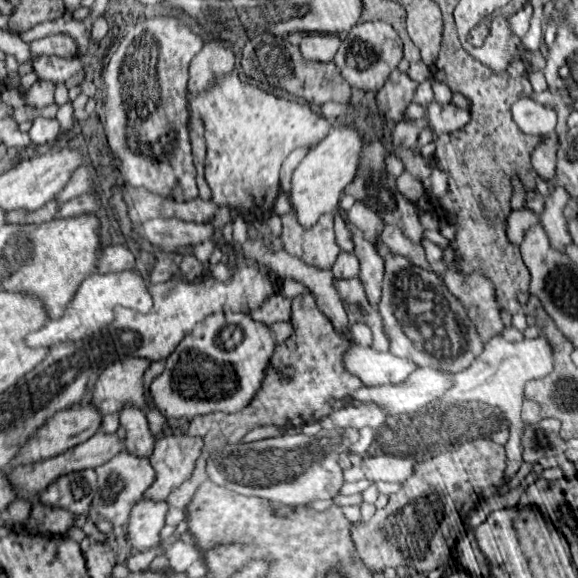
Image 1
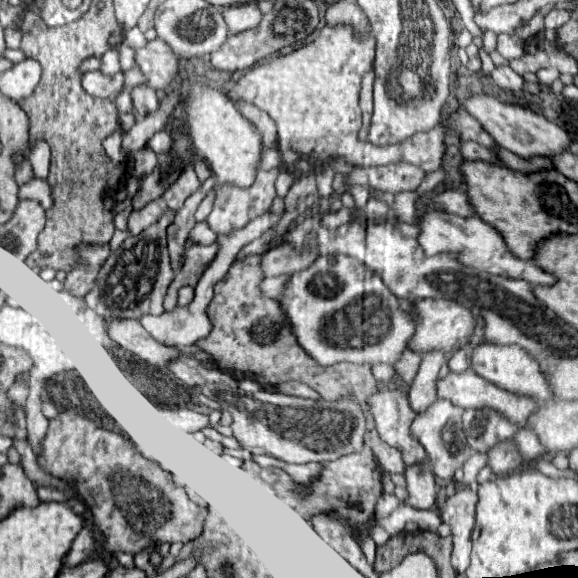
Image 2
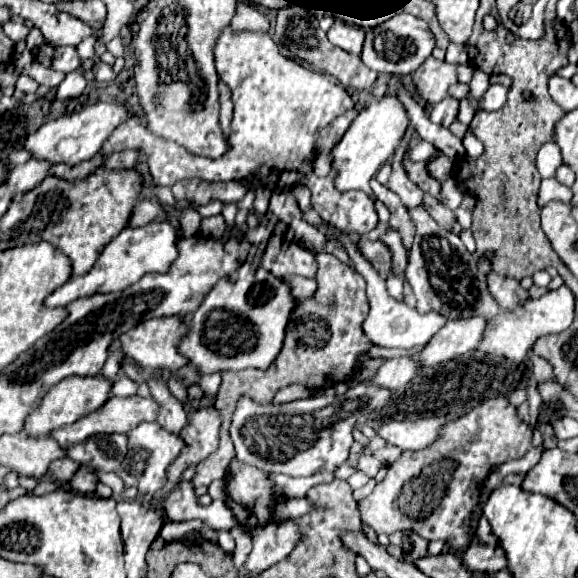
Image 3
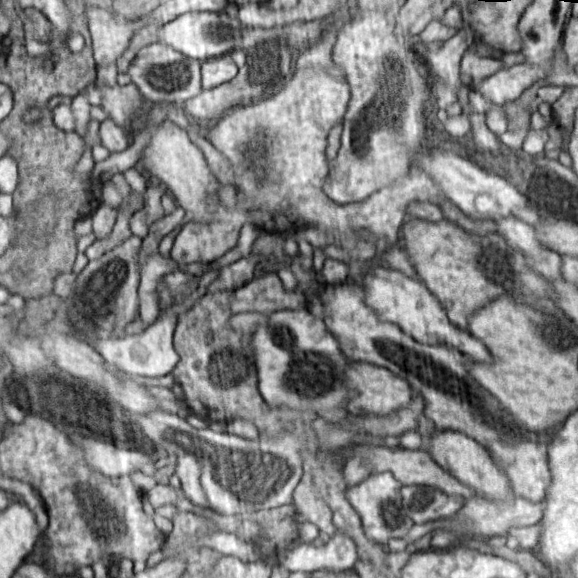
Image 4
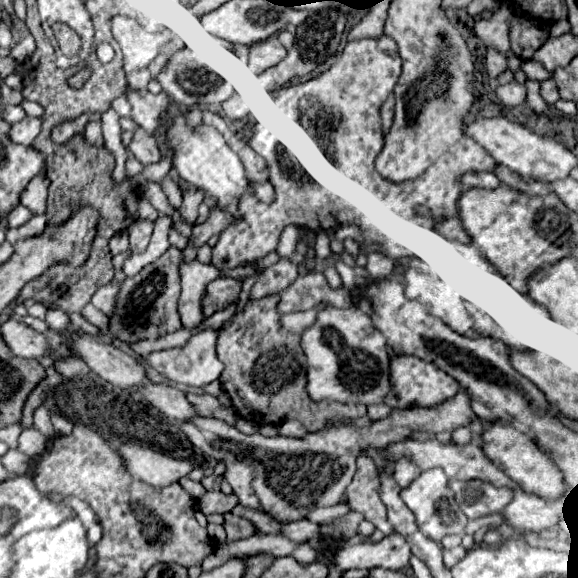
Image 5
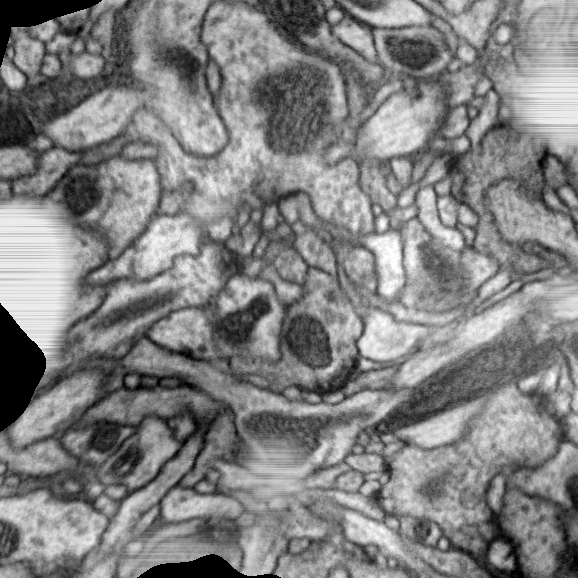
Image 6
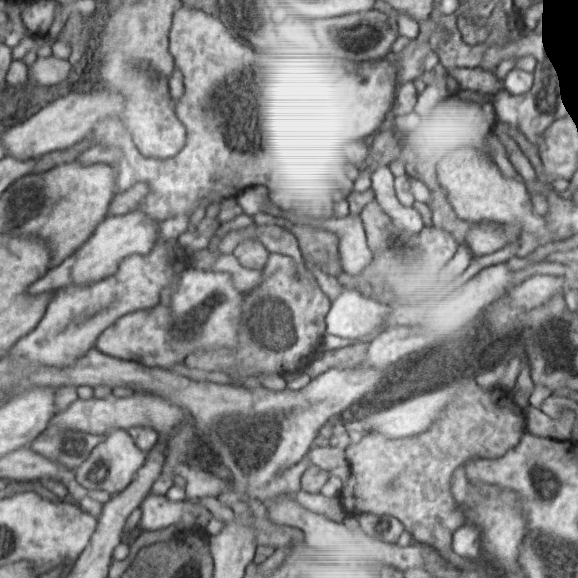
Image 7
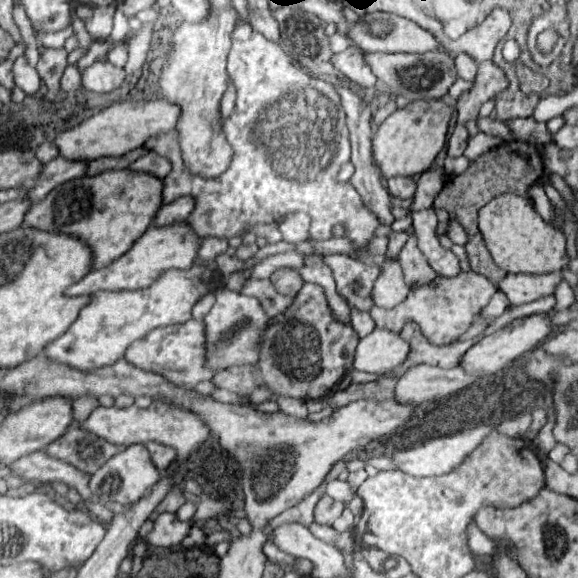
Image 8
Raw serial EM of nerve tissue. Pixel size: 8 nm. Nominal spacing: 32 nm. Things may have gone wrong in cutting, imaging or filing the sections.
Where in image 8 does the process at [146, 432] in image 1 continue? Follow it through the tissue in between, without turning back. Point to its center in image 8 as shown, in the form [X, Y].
[162, 457]

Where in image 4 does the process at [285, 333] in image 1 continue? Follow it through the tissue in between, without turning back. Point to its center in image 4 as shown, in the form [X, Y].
[246, 322]

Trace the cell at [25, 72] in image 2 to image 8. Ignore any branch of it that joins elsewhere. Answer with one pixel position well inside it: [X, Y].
[569, 138]

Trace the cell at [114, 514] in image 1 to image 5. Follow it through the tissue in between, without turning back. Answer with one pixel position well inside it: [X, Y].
[435, 510]

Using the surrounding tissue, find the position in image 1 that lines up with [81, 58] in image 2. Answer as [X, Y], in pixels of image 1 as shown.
[472, 96]

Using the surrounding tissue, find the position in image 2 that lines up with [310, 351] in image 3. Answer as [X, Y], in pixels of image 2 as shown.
[269, 349]

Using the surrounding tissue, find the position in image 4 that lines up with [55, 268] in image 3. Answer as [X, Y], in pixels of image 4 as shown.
[488, 326]

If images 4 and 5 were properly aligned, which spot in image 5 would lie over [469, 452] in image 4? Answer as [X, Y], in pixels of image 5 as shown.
[518, 445]

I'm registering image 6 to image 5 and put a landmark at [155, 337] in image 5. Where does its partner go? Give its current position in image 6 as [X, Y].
[426, 310]

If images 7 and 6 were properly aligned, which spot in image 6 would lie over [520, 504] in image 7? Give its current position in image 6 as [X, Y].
[558, 519]

